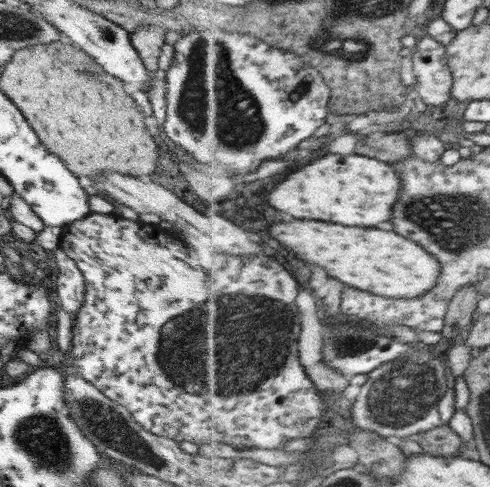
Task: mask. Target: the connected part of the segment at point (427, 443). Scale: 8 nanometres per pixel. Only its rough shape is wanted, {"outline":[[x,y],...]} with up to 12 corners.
{"outline":[[450,423],[422,432],[424,452],[449,458],[464,449],[464,439]]}

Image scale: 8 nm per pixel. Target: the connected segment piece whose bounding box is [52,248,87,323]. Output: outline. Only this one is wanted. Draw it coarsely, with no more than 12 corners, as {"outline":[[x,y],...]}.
{"outline":[[58,248],[52,251],[58,276],[54,292],[72,323],[87,286],[81,270]]}

